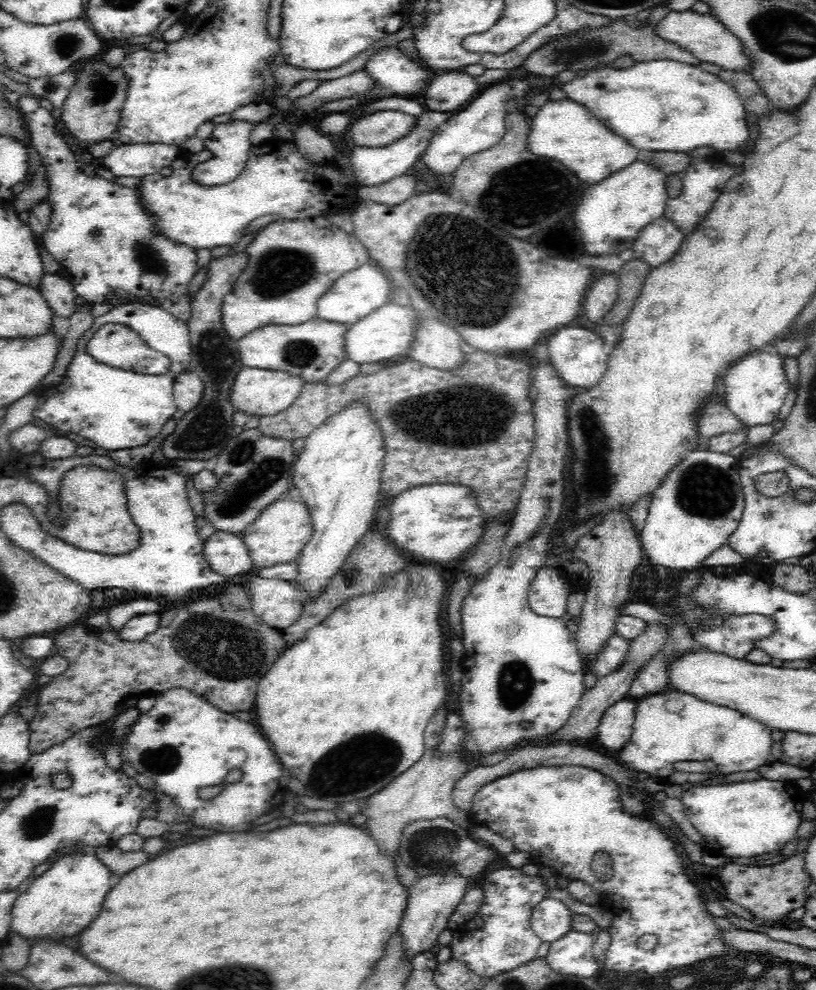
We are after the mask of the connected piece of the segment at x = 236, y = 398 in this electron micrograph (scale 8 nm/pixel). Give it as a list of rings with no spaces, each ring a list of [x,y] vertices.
[[[242,367],[236,374],[230,403],[234,410],[242,411],[248,416],[272,416],[286,410],[290,404],[302,393],[305,380],[300,376],[292,375],[279,370],[266,370],[261,368]]]

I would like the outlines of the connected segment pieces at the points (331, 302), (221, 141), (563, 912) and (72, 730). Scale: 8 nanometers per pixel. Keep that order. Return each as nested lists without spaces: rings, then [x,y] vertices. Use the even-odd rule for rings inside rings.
[[[370,262],[342,274],[334,284],[333,288],[330,288],[326,294],[322,294],[318,298],[316,304],[316,316],[326,320],[328,322],[336,322],[338,324],[354,325],[360,320],[363,320],[365,316],[368,316],[370,312],[374,312],[377,308],[380,308],[383,304],[391,301],[390,296],[396,294],[396,284],[392,286],[388,282],[387,275],[378,268],[378,266],[372,266]]]
[[[231,119],[226,124],[217,124],[211,137],[204,139],[204,146],[212,152],[213,157],[204,161],[192,172],[192,179],[196,183],[206,186],[228,184],[231,180],[236,180],[242,169],[246,166],[248,160],[248,151],[252,144],[250,143],[250,133],[261,124],[261,122],[246,122],[242,120]]]
[[[546,896],[533,908],[531,927],[542,943],[552,944],[571,929],[572,913],[561,901]]]
[[[230,584],[222,594],[206,600],[198,600],[166,614],[160,614],[158,630],[144,640],[128,642],[111,629],[100,631],[88,625],[64,627],[54,639],[57,656],[68,658],[66,672],[56,675],[40,690],[37,712],[29,722],[30,754],[40,754],[47,748],[60,744],[84,728],[104,723],[116,714],[116,704],[127,698],[137,699],[146,695],[158,695],[171,688],[188,688],[224,712],[246,712],[255,706],[259,680],[272,668],[274,662],[287,649],[282,633],[265,624],[254,613],[250,598],[242,586]]]

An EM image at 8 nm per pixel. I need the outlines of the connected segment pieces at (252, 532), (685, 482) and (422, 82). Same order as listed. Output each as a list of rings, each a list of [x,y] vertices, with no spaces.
[[[285,497],[268,504],[254,522],[245,528],[242,540],[248,549],[253,566],[266,568],[284,562],[296,561],[302,548],[312,538],[312,519],[308,508],[300,501],[289,501]]]
[[[694,450],[676,464],[658,490],[654,490],[649,513],[639,539],[648,556],[648,560],[656,566],[670,568],[670,574],[680,576],[687,571],[700,570],[704,560],[720,546],[728,545],[728,538],[736,530],[745,506],[743,486],[734,464],[734,456],[709,450]]]
[[[384,48],[368,58],[364,71],[374,77],[376,84],[386,88],[381,97],[412,98],[426,88],[430,80],[428,68],[414,59],[408,59],[399,48]]]

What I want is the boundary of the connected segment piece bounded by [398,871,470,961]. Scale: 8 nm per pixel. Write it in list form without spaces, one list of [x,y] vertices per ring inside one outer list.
[[[456,871],[441,872],[418,879],[408,891],[407,903],[398,931],[403,939],[404,959],[412,961],[418,953],[432,949],[440,932],[446,928],[448,918],[458,908],[460,900],[468,892],[470,878],[458,875]]]

